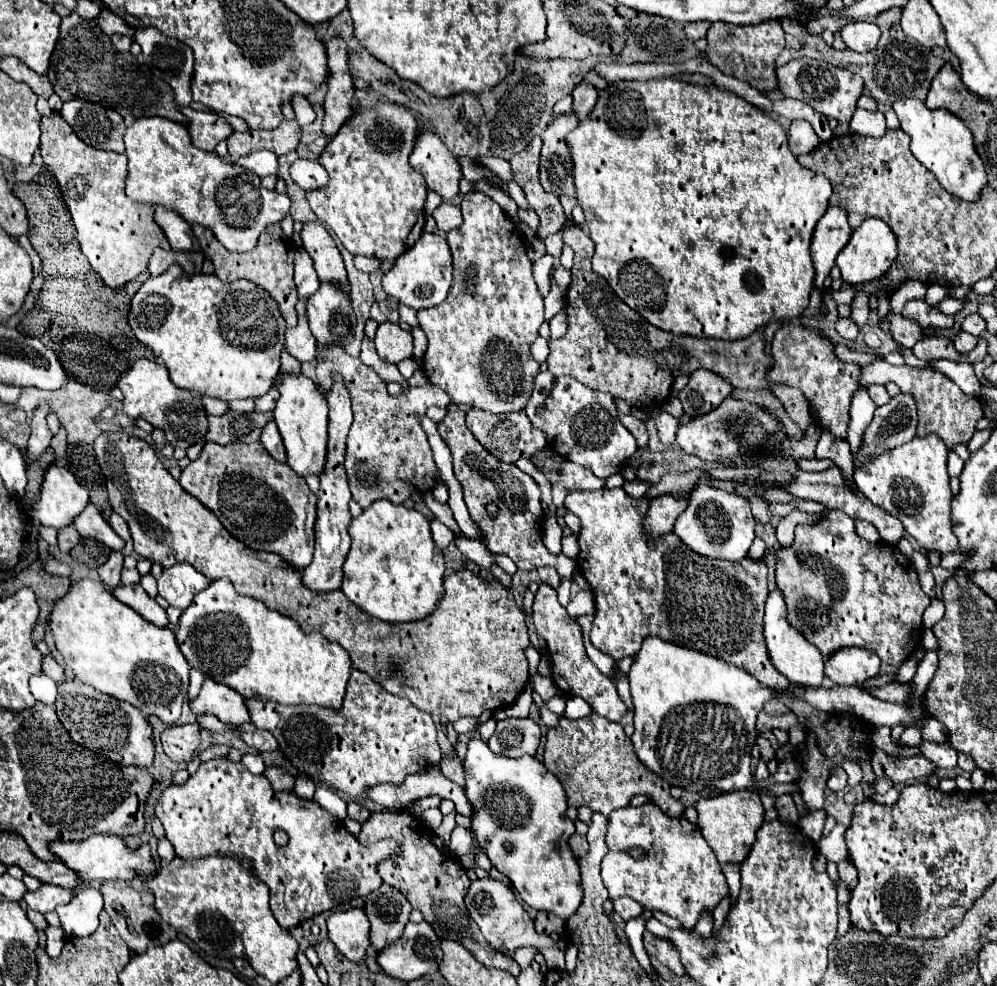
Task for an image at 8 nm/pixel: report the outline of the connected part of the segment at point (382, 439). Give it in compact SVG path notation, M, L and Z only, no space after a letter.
M335 346L323 362L317 362L317 380L323 394L333 388L333 374L343 378L345 388L351 394L353 424L347 436L345 470L353 500L361 508L367 508L381 498L387 498L393 504L403 504L407 498L411 498L413 490L425 492L445 484L433 460L427 434L421 428L421 416L425 414L427 406L446 408L451 402L441 388L421 386L409 388L399 396L389 396L387 384L377 376L377 372L365 366L359 358L347 356L339 346Z

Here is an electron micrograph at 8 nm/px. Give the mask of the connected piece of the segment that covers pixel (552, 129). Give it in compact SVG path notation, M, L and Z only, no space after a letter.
M565 114L553 120L547 130L541 134L541 164L539 164L539 182L545 192L555 196L575 196L573 186L573 162L565 146L565 136L577 126L575 114Z

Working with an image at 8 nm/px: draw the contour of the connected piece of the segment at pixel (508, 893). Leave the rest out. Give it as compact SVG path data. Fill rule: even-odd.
M493 878L475 880L465 896L465 904L467 904L471 918L479 926L481 934L487 938L487 942L493 948L497 948L509 956L513 956L513 952L519 946L535 946L537 948L537 944L543 942L543 936L539 936L533 930L533 920L531 920L529 912L521 906L521 902L515 900L513 890L499 880L493 880Z

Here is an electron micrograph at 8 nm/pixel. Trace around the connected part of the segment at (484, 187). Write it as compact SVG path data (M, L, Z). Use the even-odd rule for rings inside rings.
M474 182L475 191L483 191L488 196L491 196L499 206L501 206L502 210L508 214L510 219L513 221L515 226L520 224L520 219L518 217L518 206L515 201L506 195L504 192L497 190L495 188L491 188L485 182Z

